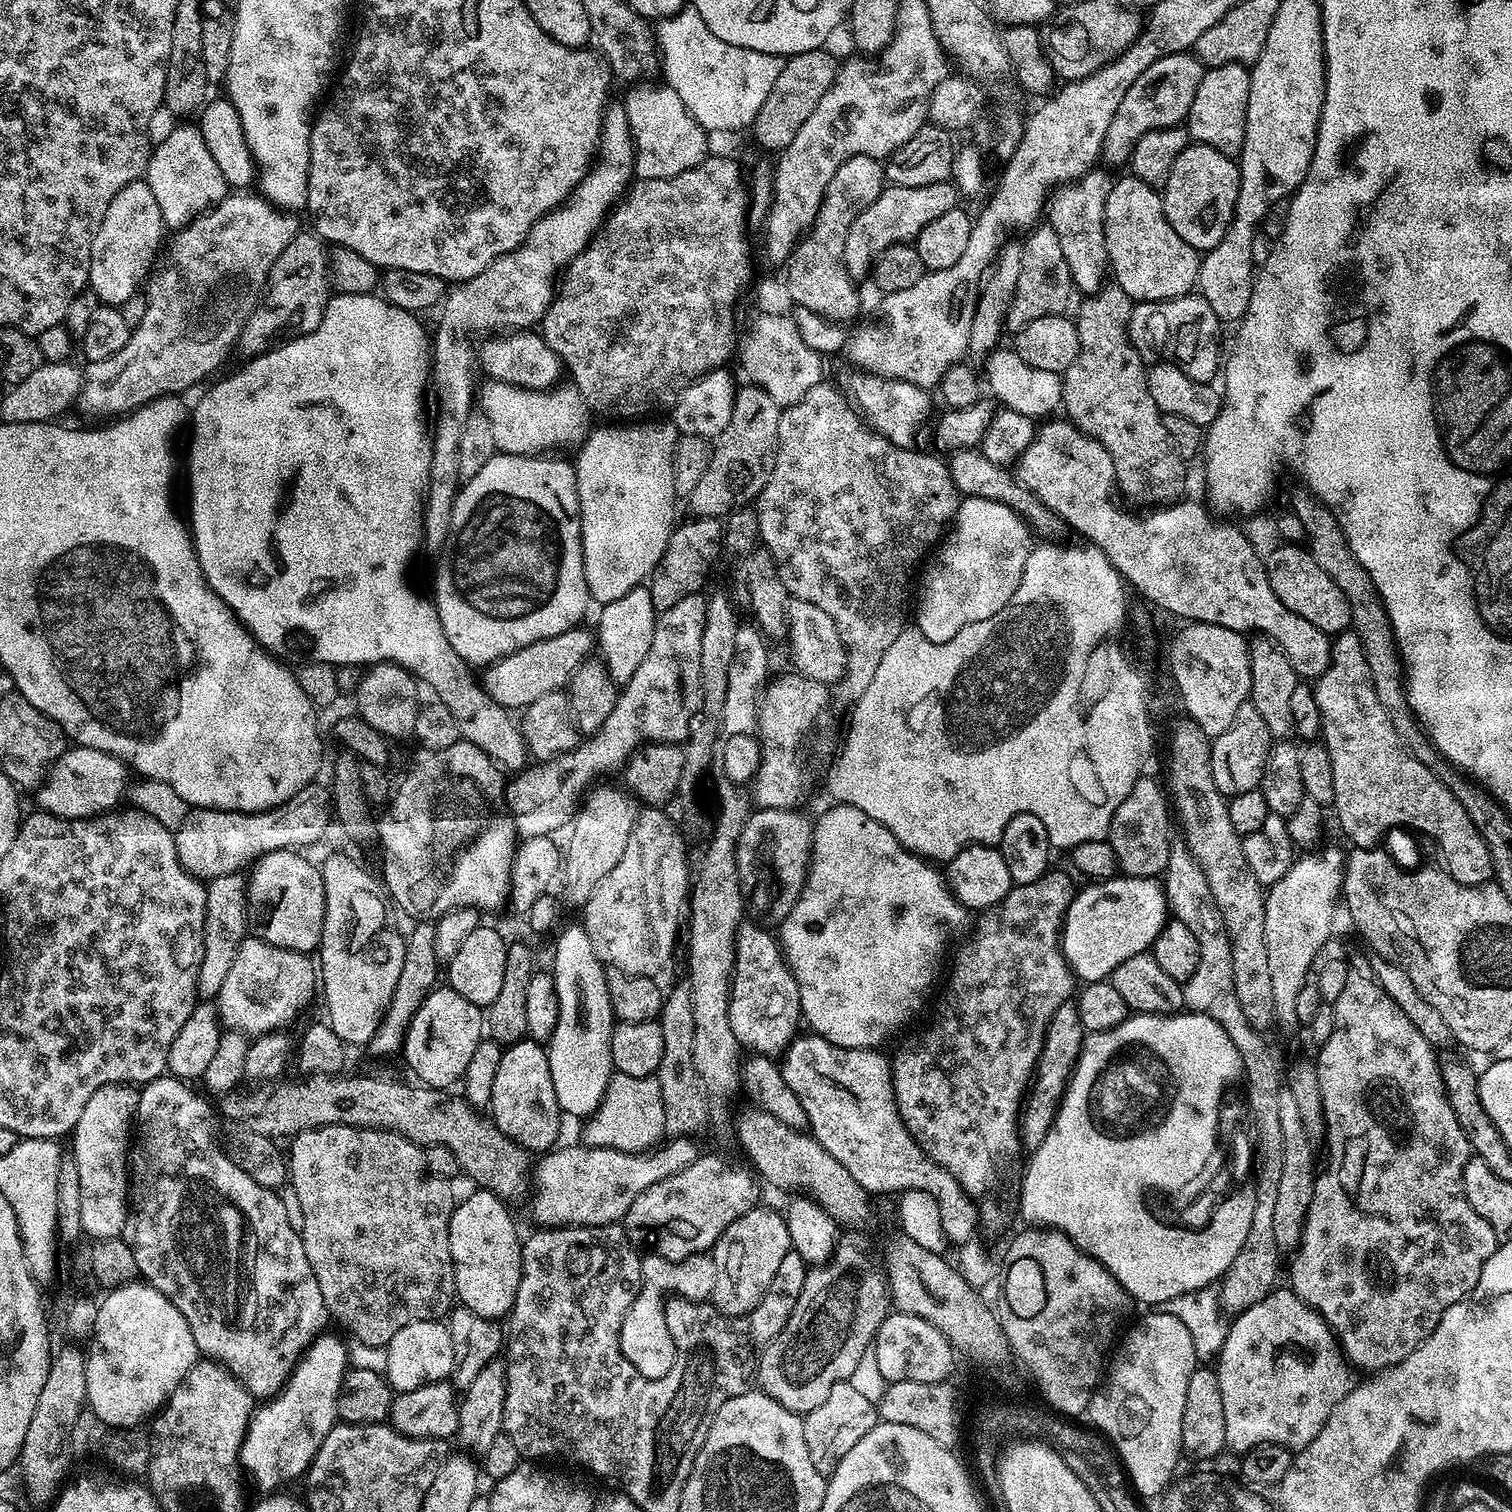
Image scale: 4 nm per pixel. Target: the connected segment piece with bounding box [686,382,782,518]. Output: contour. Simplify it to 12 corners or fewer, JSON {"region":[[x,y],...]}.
{"region":[[737,391],[710,466],[686,498],[727,517],[759,497],[776,461],[780,404]]}

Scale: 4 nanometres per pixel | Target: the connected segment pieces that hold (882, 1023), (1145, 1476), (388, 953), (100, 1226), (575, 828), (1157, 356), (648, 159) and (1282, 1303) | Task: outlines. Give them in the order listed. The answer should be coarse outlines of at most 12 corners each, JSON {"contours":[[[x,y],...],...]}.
{"contours":[[[833,803],[779,921],[800,1014],[881,1047],[970,912]],[[1163,1310],[1123,1333],[1086,1416],[1131,1487],[1159,1497],[1182,1457],[1198,1361]],[[322,864],[326,1022],[366,1046],[402,974],[377,877]],[[111,1084],[71,1133],[83,1235],[114,1239],[130,1203],[135,1087]],[[623,787],[583,797],[562,848],[580,906],[618,866],[638,815]],[[1199,294],[1145,300],[1128,337],[1146,362],[1212,384],[1222,321]],[[668,83],[622,97],[635,175],[674,178],[708,132]],[[1287,1286],[1227,1325],[1227,1451],[1310,1446],[1354,1384]]]}

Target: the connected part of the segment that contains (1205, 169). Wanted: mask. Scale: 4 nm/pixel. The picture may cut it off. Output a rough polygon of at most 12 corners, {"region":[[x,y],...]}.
{"region":[[1189,143],[1162,185],[1182,242],[1218,246],[1236,213],[1233,157]]}

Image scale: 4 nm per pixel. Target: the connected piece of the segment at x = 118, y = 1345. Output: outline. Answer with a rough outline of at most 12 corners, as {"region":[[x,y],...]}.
{"region":[[153,1284],[99,1301],[86,1404],[111,1428],[155,1417],[196,1365]]}

